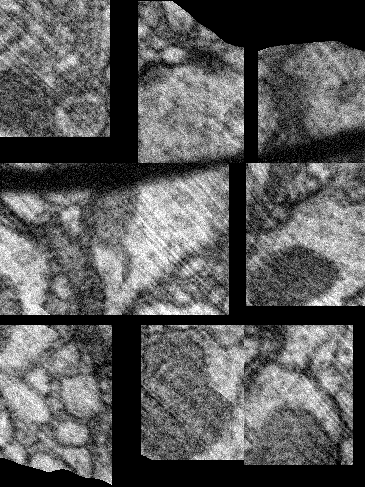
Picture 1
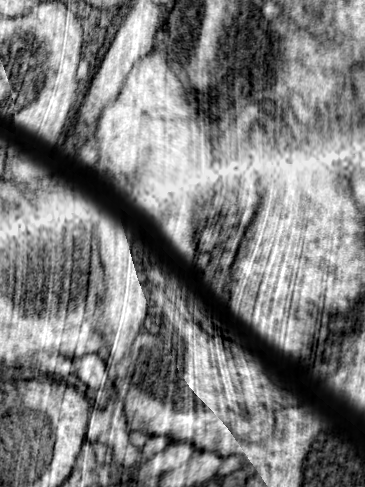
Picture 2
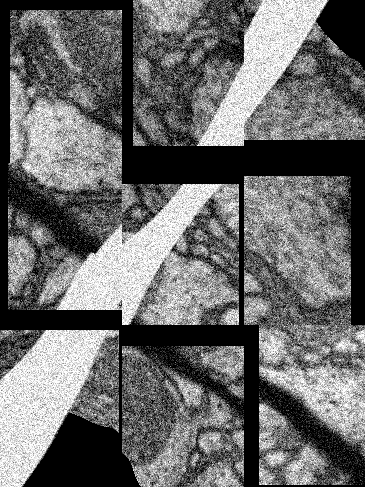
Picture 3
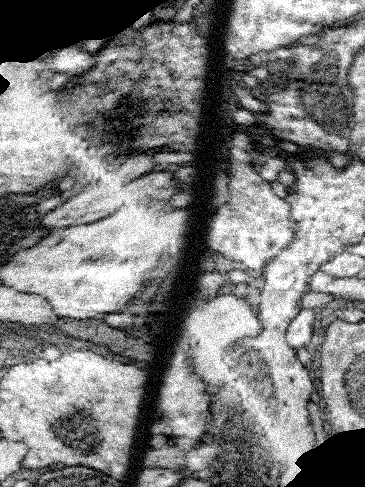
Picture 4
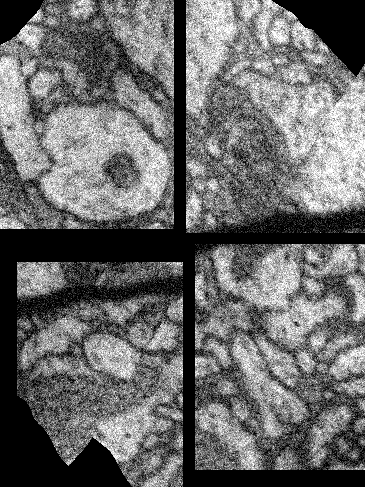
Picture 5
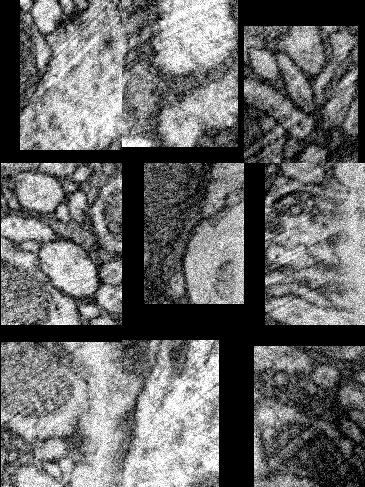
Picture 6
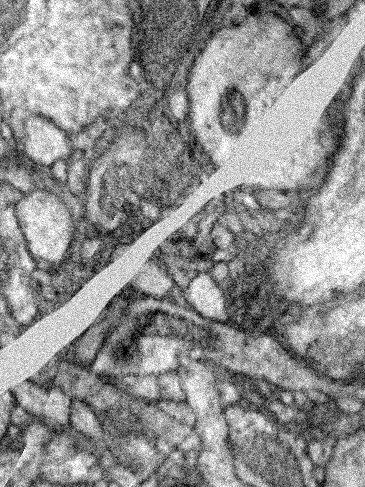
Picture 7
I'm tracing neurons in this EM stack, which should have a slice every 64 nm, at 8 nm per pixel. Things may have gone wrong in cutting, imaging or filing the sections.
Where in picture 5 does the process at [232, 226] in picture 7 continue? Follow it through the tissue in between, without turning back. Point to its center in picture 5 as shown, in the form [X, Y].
[191, 216]

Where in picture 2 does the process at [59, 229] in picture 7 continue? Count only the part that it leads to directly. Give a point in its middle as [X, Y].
[127, 304]

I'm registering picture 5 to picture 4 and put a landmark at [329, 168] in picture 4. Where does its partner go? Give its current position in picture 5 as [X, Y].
[354, 301]

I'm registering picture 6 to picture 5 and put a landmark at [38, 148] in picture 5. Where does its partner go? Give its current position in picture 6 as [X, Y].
[219, 212]

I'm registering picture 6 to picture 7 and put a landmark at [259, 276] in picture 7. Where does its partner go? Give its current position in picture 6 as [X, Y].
[125, 73]

